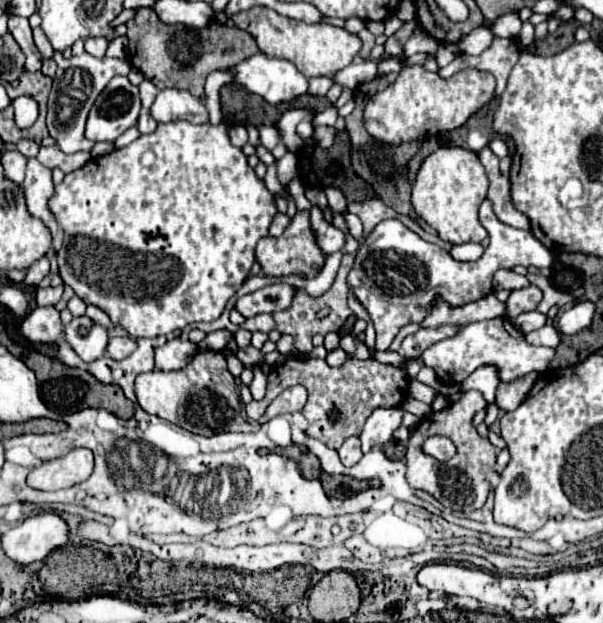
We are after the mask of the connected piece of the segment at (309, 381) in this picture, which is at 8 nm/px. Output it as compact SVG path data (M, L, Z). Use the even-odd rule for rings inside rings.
M292 358L286 360L282 366L272 366L268 374L268 390L262 400L252 400L246 404L246 412L252 420L258 420L268 404L288 386L302 384L308 390L308 402L302 410L304 418L308 420L306 436L316 438L324 442L328 448L338 450L342 442L350 436L358 436L362 432L362 426L366 418L376 408L394 408L404 404L408 398L408 376L404 380L406 372L404 368L394 368L380 364L378 360L358 360L348 358L342 366L332 368L326 364L326 360L320 358Z

